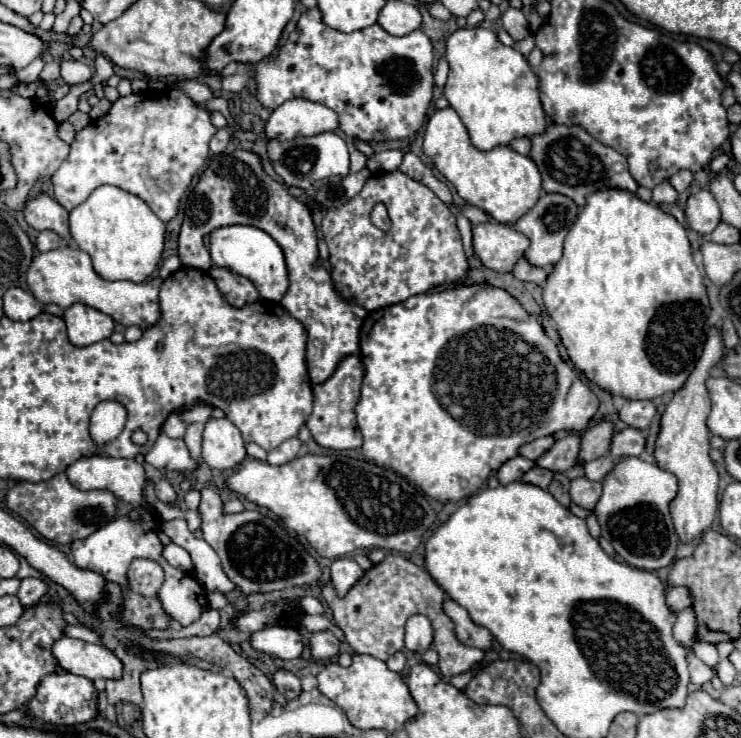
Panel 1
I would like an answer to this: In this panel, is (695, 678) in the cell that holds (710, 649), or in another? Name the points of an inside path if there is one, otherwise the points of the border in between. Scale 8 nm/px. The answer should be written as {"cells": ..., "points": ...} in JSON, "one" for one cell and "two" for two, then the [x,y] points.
{"cells":"two","points":[[693,647],[694,654],[706,666],[714,670]]}

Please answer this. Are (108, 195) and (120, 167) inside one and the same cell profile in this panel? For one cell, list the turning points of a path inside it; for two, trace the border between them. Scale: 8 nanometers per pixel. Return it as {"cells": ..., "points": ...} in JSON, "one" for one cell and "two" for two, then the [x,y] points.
{"cells":"two","points":[[69,213],[78,204],[85,202],[96,188],[107,184],[118,186],[118,188],[122,188],[126,192],[139,196],[150,206],[158,218]]}

